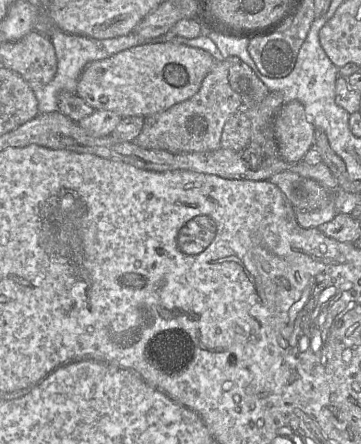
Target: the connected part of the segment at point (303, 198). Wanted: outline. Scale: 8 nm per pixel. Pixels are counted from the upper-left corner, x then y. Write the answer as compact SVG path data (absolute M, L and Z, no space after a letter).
M285 170L268 179L292 204L298 224L303 228L318 228L337 214L334 191L317 181Z

